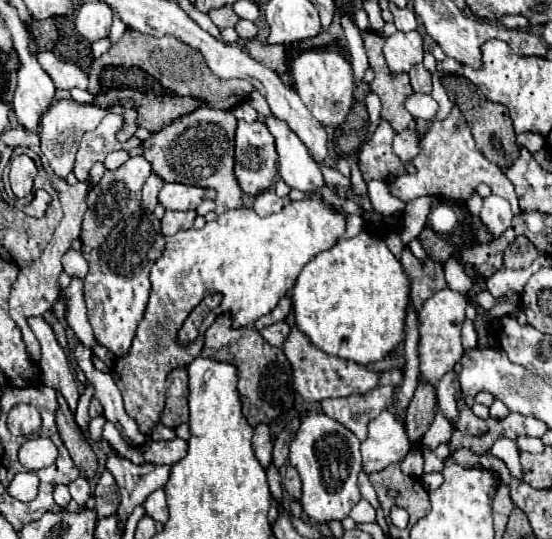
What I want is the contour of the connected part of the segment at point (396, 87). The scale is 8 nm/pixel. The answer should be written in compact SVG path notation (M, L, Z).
M368 30L362 32L364 36L364 46L368 50L368 62L376 72L376 78L372 80L370 88L374 94L380 96L382 100L382 112L380 116L384 120L388 120L396 132L404 130L404 126L408 126L408 122L412 120L410 112L404 108L406 98L412 94L412 86L410 86L410 78L408 74L394 74L382 54L382 46L384 46L384 36Z

